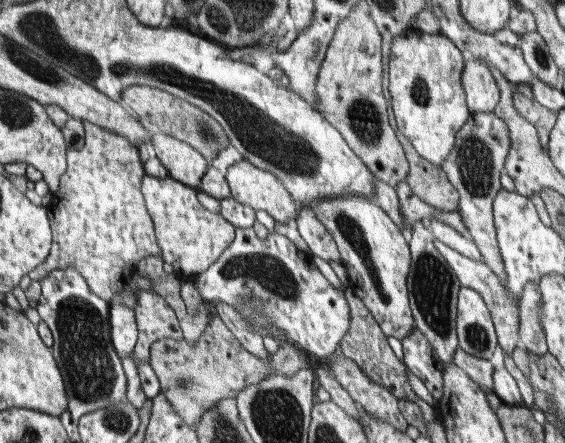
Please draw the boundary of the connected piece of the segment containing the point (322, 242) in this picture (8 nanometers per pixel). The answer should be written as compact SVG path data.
M308 206L298 208L296 227L303 241L310 249L309 253L325 261L340 261L340 251L329 230L317 219L315 212Z

